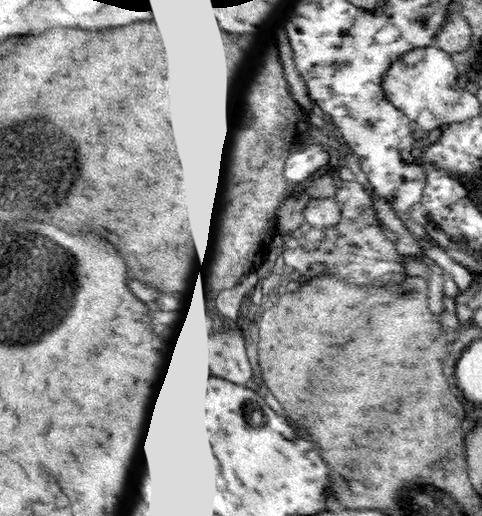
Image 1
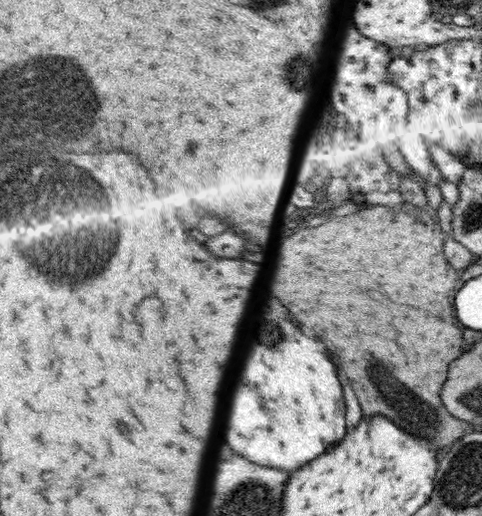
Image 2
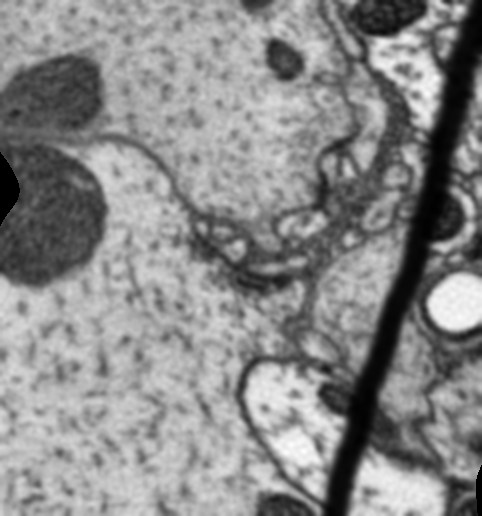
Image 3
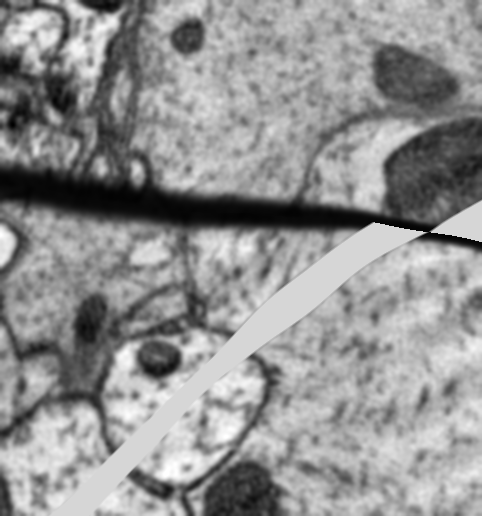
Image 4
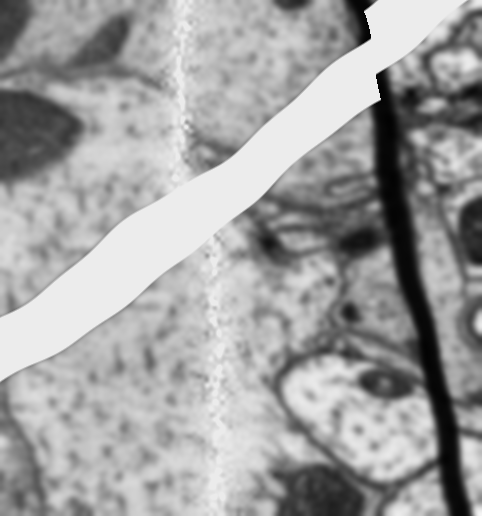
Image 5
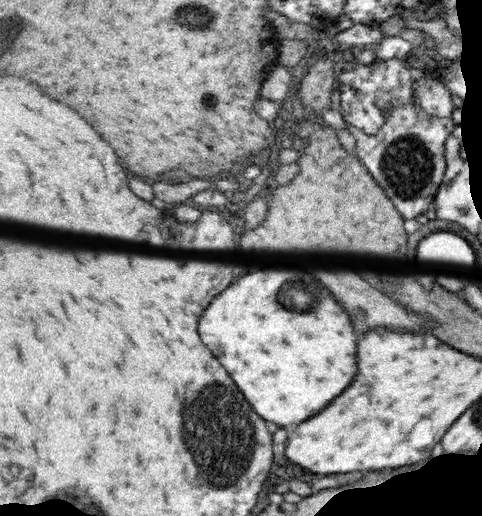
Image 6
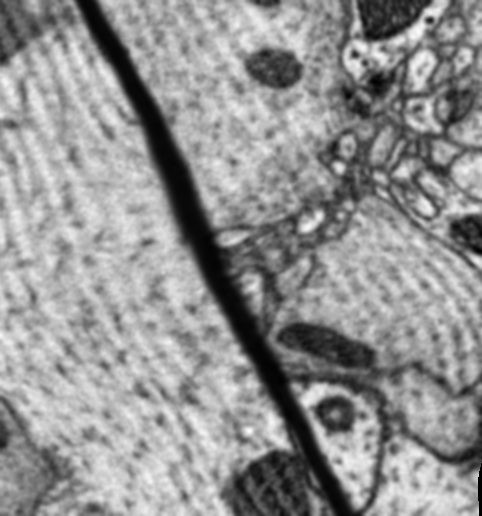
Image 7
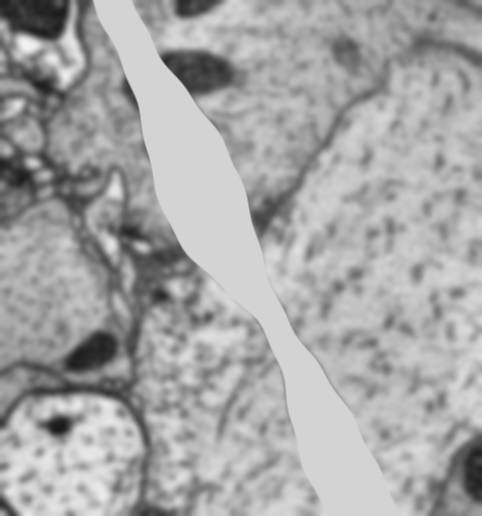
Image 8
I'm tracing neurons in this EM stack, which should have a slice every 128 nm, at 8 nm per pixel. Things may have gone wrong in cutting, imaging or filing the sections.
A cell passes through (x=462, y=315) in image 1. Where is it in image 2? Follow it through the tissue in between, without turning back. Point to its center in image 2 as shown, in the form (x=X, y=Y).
(x=477, y=224)

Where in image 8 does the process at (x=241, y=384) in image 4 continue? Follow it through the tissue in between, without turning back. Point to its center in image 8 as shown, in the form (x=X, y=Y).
(x=68, y=466)

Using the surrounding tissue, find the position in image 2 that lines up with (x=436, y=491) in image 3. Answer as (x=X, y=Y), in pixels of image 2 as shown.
(x=439, y=440)

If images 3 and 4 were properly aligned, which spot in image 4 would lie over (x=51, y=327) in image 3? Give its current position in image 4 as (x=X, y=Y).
(x=450, y=293)

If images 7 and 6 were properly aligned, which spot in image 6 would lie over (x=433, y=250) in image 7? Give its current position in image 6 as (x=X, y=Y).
(x=367, y=189)

